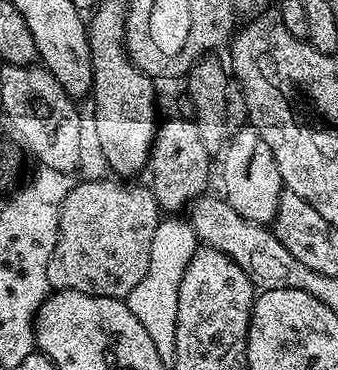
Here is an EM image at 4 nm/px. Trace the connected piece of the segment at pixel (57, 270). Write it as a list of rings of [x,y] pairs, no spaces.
[[[119,179],[113,181],[80,181],[78,180],[73,186],[73,190],[67,195],[67,199],[63,199],[63,205],[59,211],[59,231],[55,239],[55,251],[51,255],[51,259],[47,263],[47,283],[50,290],[70,289],[71,291],[79,291],[87,295],[95,295],[96,297],[119,297],[128,298],[131,291],[135,291],[139,279],[143,279],[143,275],[147,275],[147,263],[151,263],[151,239],[155,236],[155,227],[163,220],[162,210],[157,207],[157,200],[153,194],[152,188],[141,185],[133,185],[137,183],[124,183]]]

